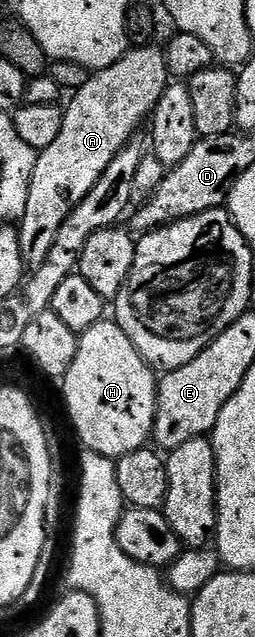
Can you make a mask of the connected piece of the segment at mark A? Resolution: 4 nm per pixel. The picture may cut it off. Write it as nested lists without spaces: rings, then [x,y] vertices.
[[[132,46],[120,60],[112,60],[109,68],[101,72],[93,71],[88,81],[80,89],[73,91],[72,101],[64,108],[62,130],[58,130],[58,138],[50,142],[50,146],[39,149],[34,174],[30,178],[30,194],[26,194],[26,210],[18,221],[22,258],[29,269],[35,270],[46,262],[50,250],[54,250],[54,238],[58,238],[58,230],[72,211],[90,194],[94,182],[102,178],[102,170],[114,162],[114,158],[137,135],[140,123],[147,121],[152,111],[158,106],[158,98],[166,91],[170,83],[163,47]]]

